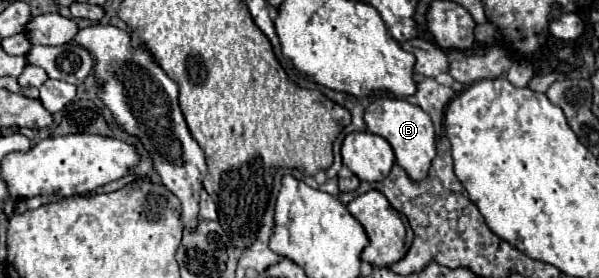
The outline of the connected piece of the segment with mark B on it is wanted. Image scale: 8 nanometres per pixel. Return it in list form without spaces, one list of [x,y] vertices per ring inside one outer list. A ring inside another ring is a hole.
[[[396,97],[376,99],[366,107],[364,123],[370,133],[384,137],[392,145],[396,163],[410,175],[410,179],[424,179],[426,177],[426,171],[430,169],[434,151],[436,151],[436,147],[434,147],[436,135],[434,135],[430,117],[418,105],[412,105],[406,99],[396,99]]]

